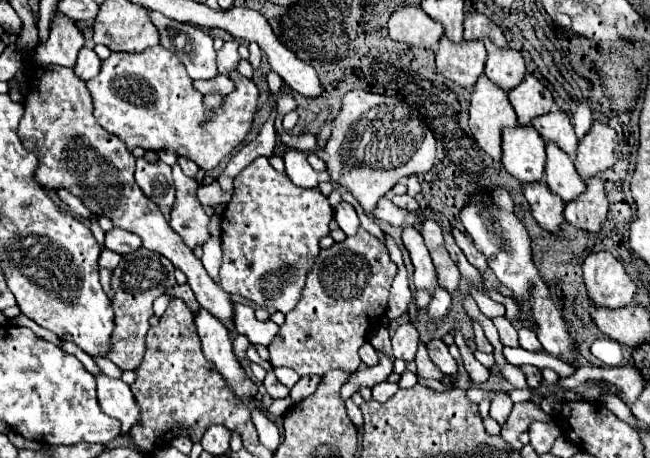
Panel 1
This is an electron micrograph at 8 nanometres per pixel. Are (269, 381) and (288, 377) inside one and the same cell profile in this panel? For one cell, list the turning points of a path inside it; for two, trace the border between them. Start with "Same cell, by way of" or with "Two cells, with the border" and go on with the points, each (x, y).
Two cells, with the border (273, 370), (274, 374), (276, 375), (276, 378), (278, 379), (278, 382), (286, 386), (286, 388), (288, 388), (288, 390), (291, 391)

